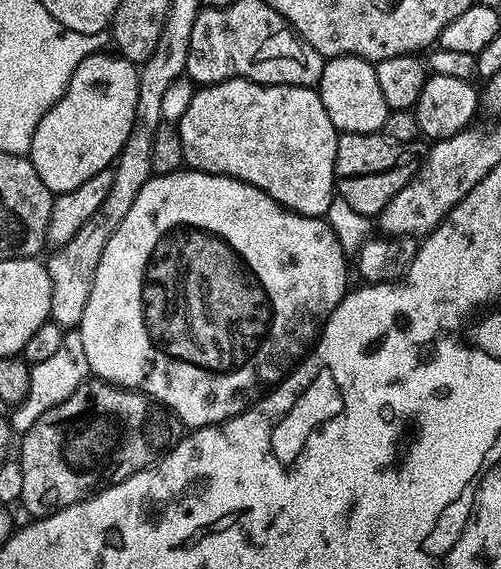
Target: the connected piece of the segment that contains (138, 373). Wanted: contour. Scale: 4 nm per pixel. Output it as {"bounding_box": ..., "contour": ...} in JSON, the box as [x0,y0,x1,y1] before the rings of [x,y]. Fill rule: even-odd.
{"bounding_box":[78,169,350,429],"contour":[[[191,169],[172,171],[169,175],[153,174],[146,185],[142,185],[138,197],[134,197],[130,213],[122,217],[122,225],[118,225],[110,241],[106,241],[106,249],[102,249],[102,261],[98,261],[98,269],[94,273],[90,301],[86,301],[86,313],[82,313],[78,328],[82,346],[86,348],[88,370],[104,383],[144,392],[167,408],[177,420],[180,418],[185,428],[195,429],[224,423],[247,411],[261,398],[259,387],[268,389],[280,383],[294,370],[294,365],[301,362],[316,346],[325,321],[349,290],[348,267],[350,271],[349,260],[327,218],[288,211],[262,189],[225,175],[211,175]]]}

